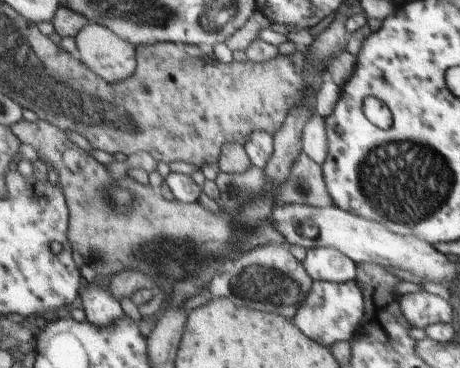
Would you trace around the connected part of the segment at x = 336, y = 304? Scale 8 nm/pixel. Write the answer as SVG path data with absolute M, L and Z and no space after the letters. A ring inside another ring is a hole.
M355 280L343 283L313 281L302 305L292 317L292 322L298 322L298 326L302 326L310 338L318 338L322 346L332 346L334 342L350 342L354 338L363 311L363 296Z

